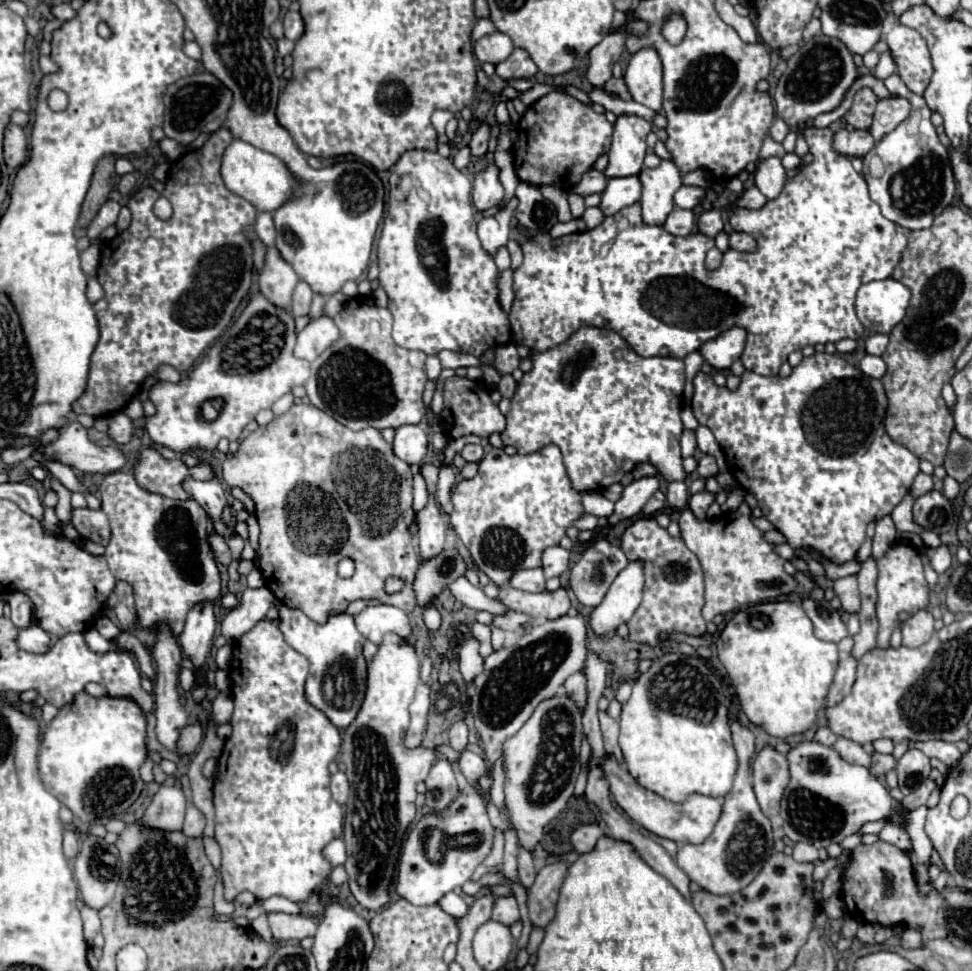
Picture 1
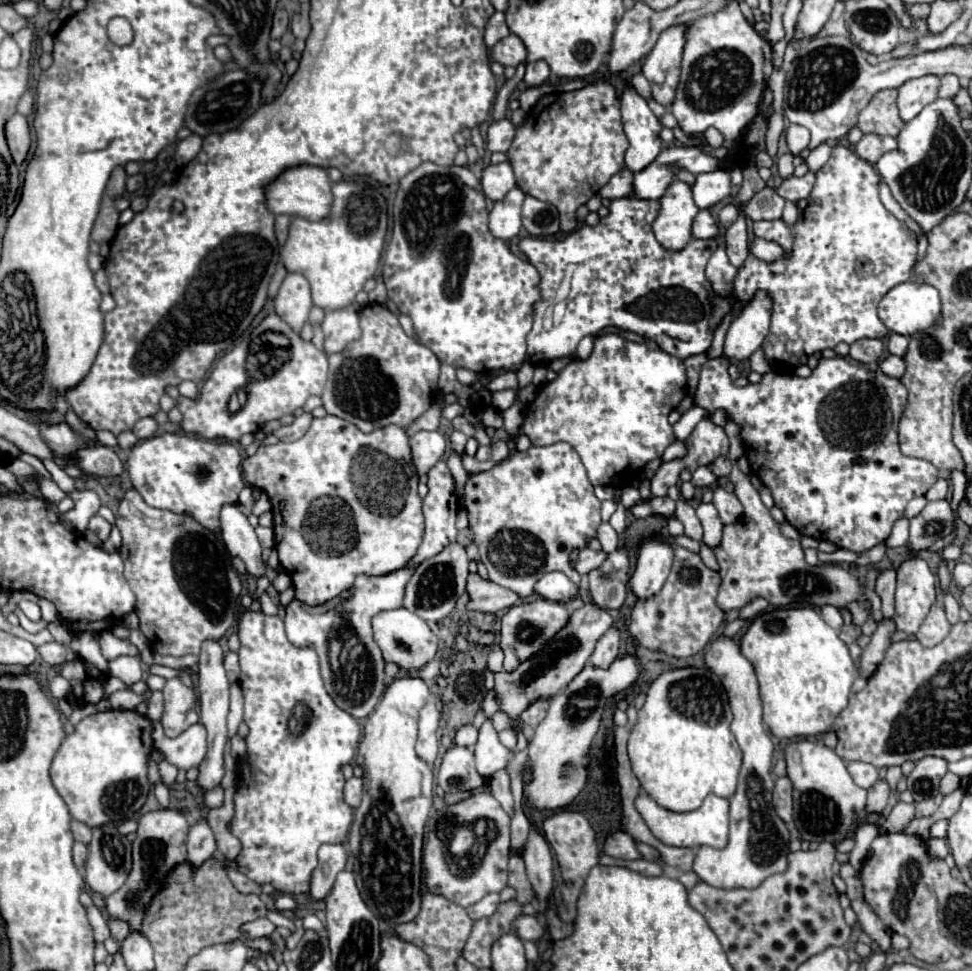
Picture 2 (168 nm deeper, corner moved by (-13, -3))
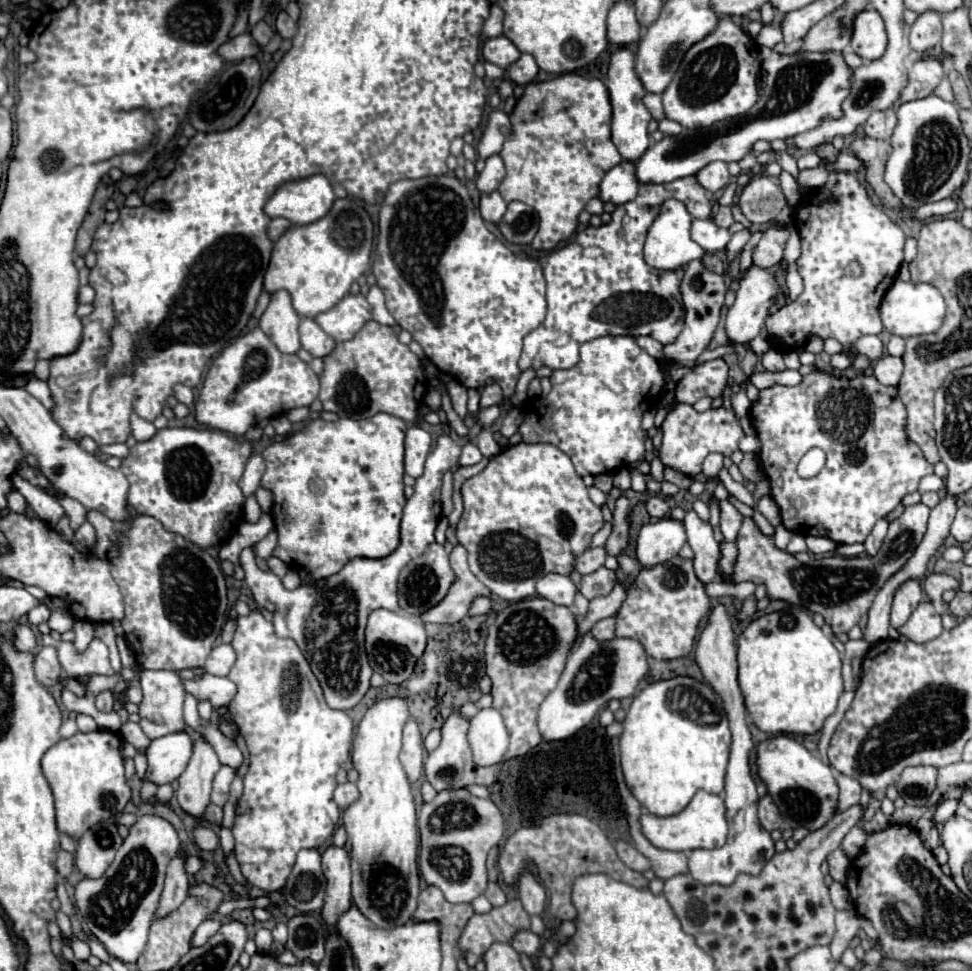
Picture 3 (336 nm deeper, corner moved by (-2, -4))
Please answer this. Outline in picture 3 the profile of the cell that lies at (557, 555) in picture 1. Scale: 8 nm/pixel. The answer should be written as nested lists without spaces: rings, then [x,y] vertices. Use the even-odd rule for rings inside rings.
[[[588,548],[580,556],[576,556],[574,570],[580,572],[580,574],[592,574],[600,566],[604,566],[604,558],[606,558],[606,550],[604,548]]]

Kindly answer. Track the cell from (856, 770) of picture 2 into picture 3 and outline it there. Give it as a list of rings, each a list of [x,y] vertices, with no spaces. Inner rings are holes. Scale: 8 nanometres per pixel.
[[[836,774],[836,782],[840,786],[840,798],[838,798],[838,810],[846,810],[850,808],[852,804],[858,804],[860,802],[860,792],[862,792],[862,786],[858,784],[858,780],[846,776],[846,774]]]

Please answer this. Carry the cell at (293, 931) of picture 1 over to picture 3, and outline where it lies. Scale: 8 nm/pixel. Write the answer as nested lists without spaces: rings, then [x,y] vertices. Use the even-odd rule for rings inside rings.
[[[210,918],[210,920],[202,922],[202,924],[198,926],[198,932],[194,934],[192,944],[194,944],[194,946],[202,946],[202,944],[206,944],[206,942],[220,930],[220,926],[222,926],[222,922],[220,922],[218,918]]]

